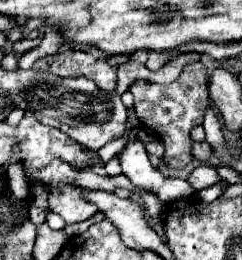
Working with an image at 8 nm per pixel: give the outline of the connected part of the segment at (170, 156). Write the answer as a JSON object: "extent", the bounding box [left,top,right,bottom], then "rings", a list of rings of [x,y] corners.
{"extent":[129,61,211,169],"rings":[[[201,61],[187,63],[181,75],[175,79],[175,85],[157,85],[151,81],[135,81],[129,91],[135,97],[135,113],[143,129],[159,139],[165,145],[163,161],[173,169],[183,169],[193,161],[193,141],[191,141],[191,127],[201,125],[205,111],[211,107],[207,97],[207,69]]]}

